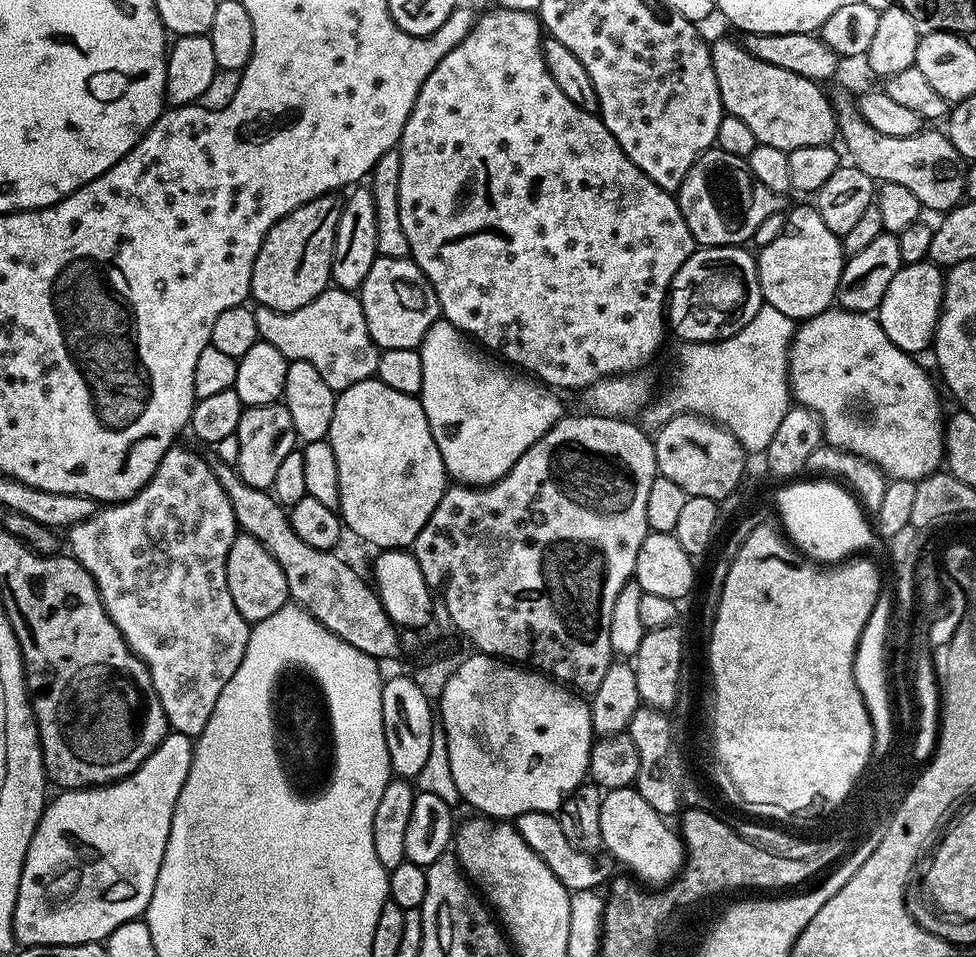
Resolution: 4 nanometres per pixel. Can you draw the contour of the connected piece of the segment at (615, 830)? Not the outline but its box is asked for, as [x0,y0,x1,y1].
[602,787,684,886]

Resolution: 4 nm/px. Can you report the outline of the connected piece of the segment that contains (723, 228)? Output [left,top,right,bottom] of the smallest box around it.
[676,146,787,248]

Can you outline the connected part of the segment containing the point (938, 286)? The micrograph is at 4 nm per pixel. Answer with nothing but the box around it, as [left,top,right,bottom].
[878,260,945,354]

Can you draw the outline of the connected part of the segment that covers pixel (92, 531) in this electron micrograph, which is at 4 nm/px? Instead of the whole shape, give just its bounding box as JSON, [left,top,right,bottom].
[66,447,250,738]

